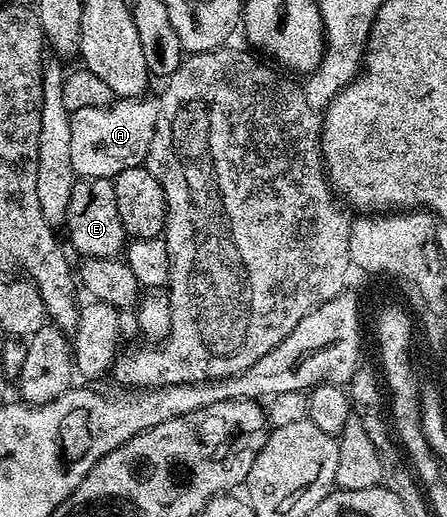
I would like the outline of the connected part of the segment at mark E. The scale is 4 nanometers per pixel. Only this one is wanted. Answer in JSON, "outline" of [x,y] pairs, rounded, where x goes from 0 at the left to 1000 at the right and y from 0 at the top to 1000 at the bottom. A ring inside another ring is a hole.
{"outline":[[[174,344],[161,364],[161,389],[152,393],[143,451],[157,458],[154,482],[195,499],[262,499],[286,466],[277,433],[268,426],[268,402],[260,395],[260,364],[244,344]]]}

